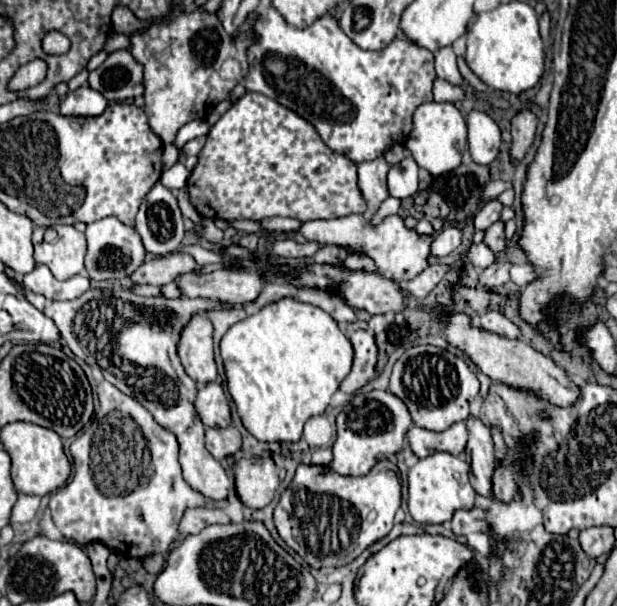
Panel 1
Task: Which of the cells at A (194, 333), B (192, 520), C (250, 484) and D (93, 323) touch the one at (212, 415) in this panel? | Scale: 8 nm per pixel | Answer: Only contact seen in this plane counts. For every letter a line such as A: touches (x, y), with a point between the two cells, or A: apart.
A: touches (209, 382)
B: apart
C: apart
D: touches (195, 409)

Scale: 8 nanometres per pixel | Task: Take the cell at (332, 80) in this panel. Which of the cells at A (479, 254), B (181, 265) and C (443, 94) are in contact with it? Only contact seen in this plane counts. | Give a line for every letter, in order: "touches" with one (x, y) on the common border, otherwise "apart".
A: apart
B: apart
C: touches (431, 89)

